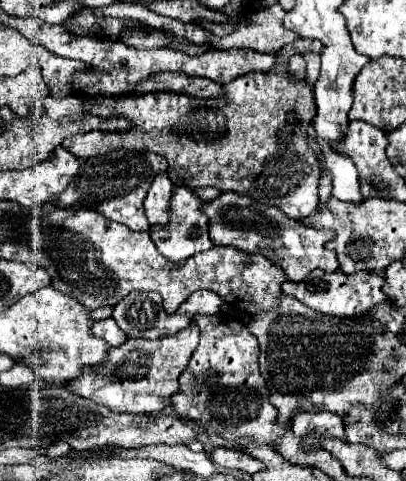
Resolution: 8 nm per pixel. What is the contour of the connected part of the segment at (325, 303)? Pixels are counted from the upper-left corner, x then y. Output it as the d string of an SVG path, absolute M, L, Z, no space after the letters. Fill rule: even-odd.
M315 269L303 281L297 281L297 283L285 281L281 285L281 289L283 289L285 295L291 295L291 297L299 299L303 305L307 305L307 307L311 307L319 313L333 315L333 317L359 317L359 315L365 315L373 307L387 301L385 293L383 293L383 285L385 285L385 279L377 273L371 273L371 271L361 271L361 273L347 275L347 273L341 273L341 271L327 273L327 271Z

